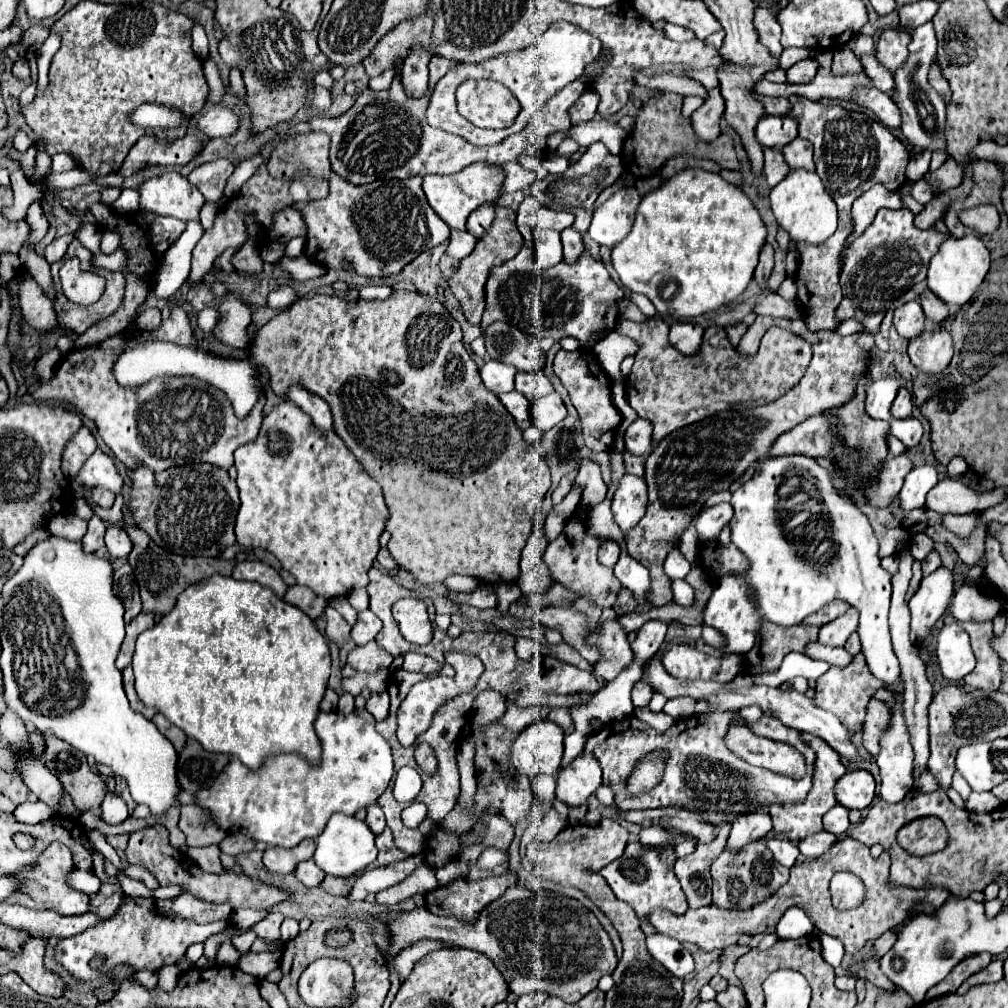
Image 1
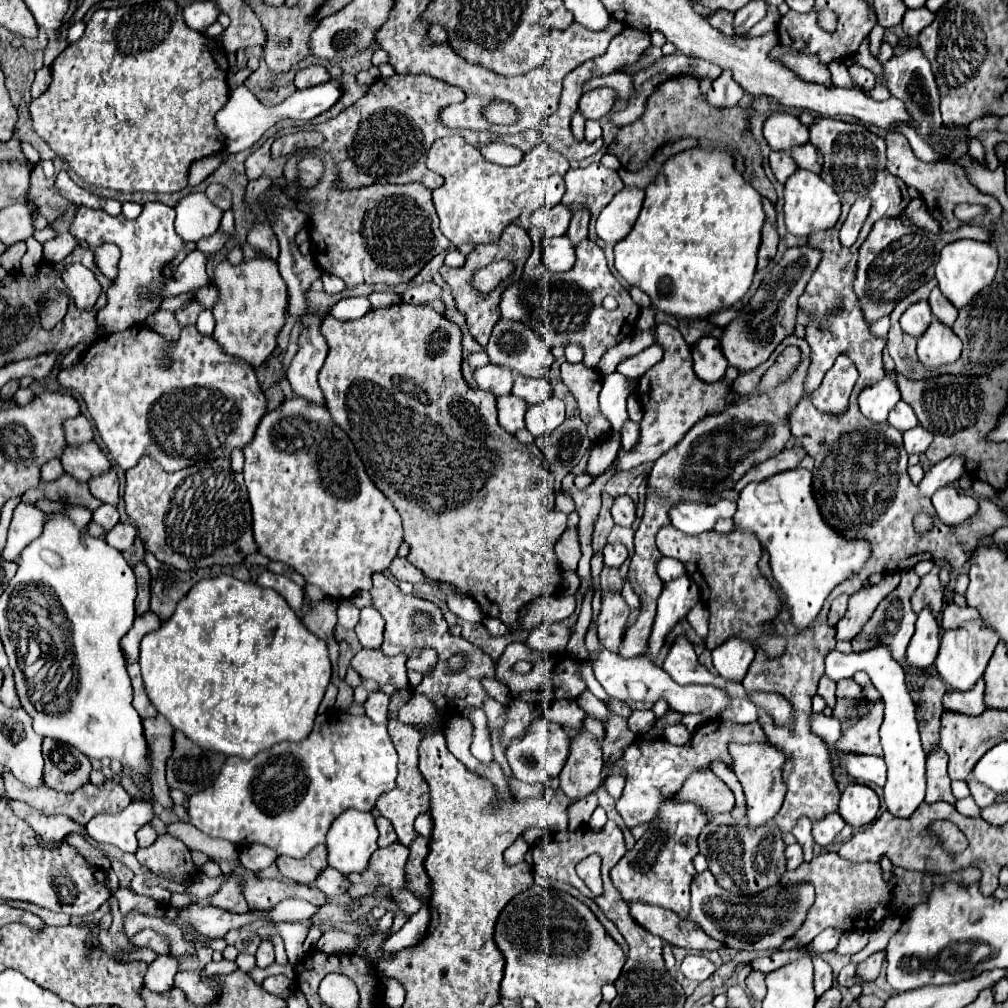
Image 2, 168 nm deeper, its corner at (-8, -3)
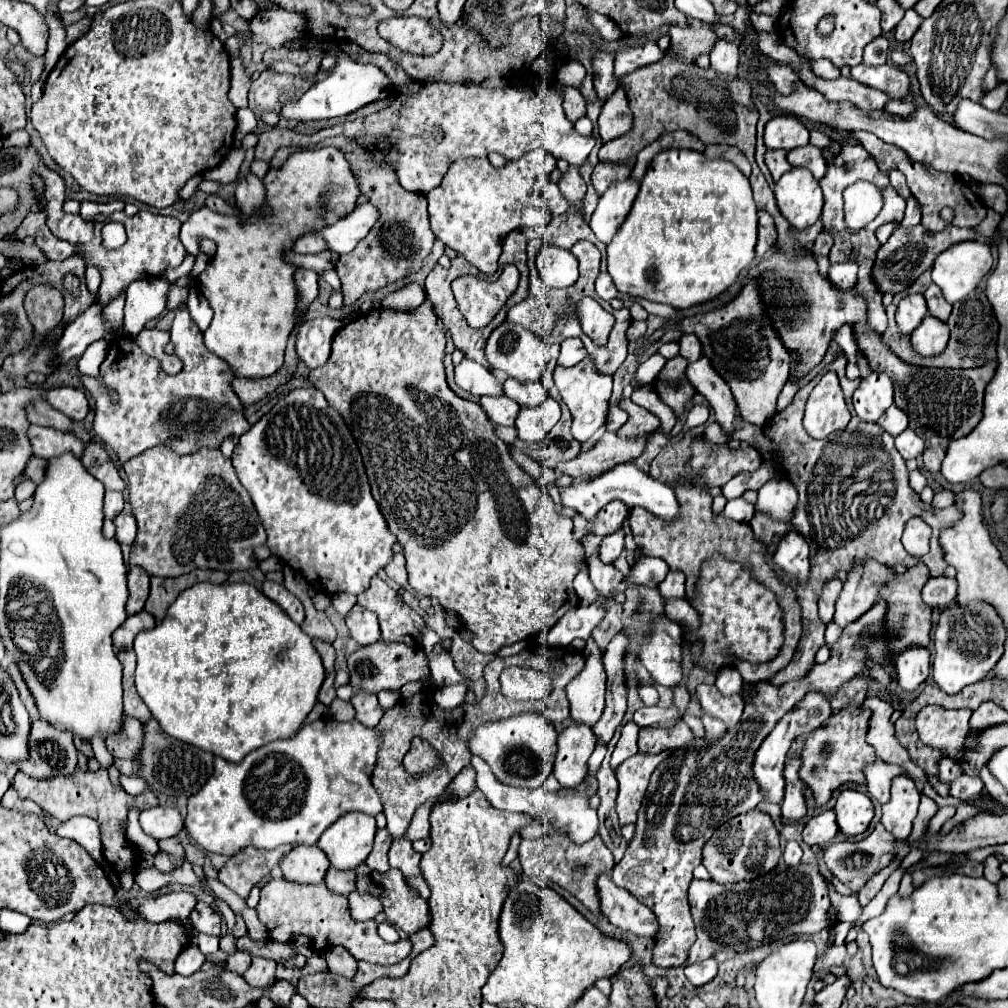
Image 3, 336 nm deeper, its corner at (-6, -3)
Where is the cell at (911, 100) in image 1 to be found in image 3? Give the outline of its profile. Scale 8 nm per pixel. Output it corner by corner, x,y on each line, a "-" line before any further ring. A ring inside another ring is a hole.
858,64
850,70
852,80
882,90
890,94
894,100
902,100
910,92
910,78
906,72
902,72
894,64
884,64
884,66
868,66
868,64

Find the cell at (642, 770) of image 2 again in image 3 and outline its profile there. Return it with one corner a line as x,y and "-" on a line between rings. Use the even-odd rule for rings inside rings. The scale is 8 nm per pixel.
670,752
662,754
634,754
628,760
624,760
616,768
616,778
620,782
616,812
620,818
620,826
632,824
636,818
636,812
642,804
650,774
656,770
656,766
662,762
662,758
668,758

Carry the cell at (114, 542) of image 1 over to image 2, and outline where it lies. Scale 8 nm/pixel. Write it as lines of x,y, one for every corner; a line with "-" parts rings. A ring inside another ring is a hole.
118,522
118,524
114,526
114,530
110,530
110,532
106,534
106,542
108,542
112,548
120,550
120,552
130,550
132,544
134,544
134,538
136,538
134,526
122,524
122,522

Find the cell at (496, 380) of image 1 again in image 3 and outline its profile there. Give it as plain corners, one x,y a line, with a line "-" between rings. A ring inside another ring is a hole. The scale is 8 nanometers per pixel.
462,360
458,366
454,366
454,380
456,384
474,394
474,396
500,396
502,388
496,384
496,378
490,370
486,370
482,364
472,360

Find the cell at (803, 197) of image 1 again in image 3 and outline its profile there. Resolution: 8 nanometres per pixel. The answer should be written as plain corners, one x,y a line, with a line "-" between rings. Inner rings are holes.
804,168
788,170
774,186
774,196
782,216
796,228
804,230
812,226
824,206
822,190
818,180

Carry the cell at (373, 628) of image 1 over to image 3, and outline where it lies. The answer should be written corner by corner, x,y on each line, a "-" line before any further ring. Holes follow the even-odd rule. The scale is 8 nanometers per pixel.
358,604
346,614
346,626
350,630
350,636
360,646
368,646
368,644
374,644
376,640
380,640
376,614

